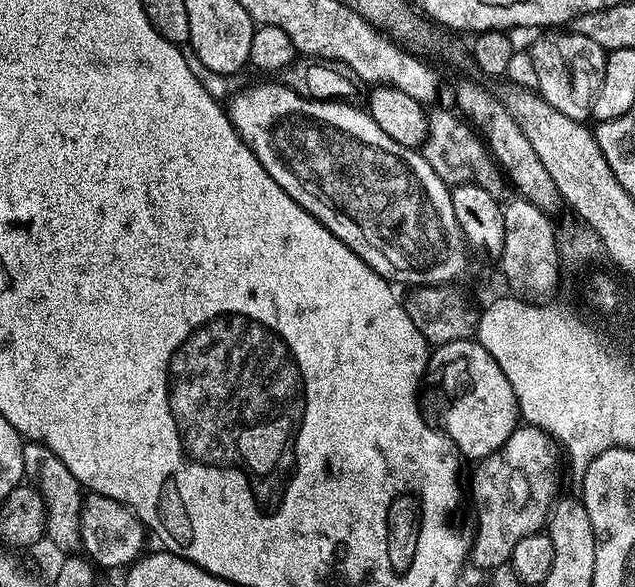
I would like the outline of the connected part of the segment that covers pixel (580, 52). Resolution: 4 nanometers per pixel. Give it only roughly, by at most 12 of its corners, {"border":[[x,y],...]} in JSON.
{"border":[[573,31],[528,49],[536,92],[585,122],[607,50]]}

